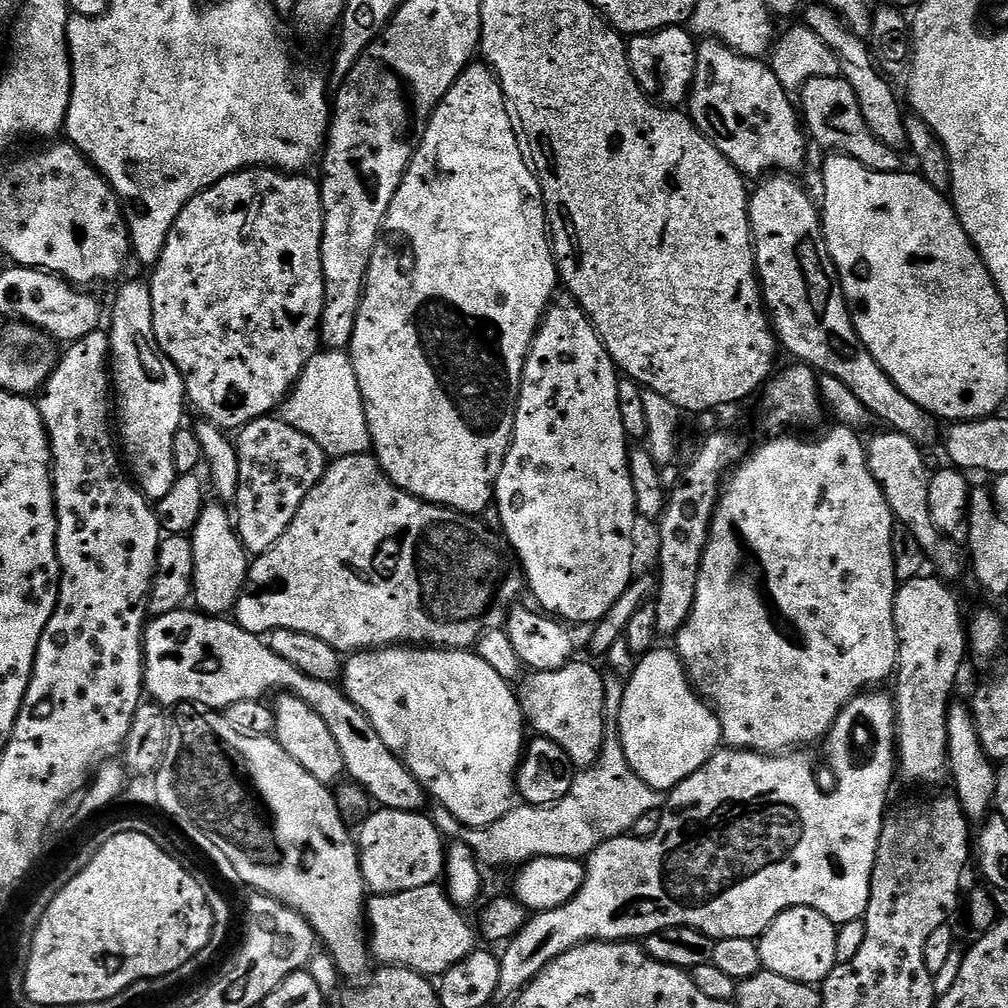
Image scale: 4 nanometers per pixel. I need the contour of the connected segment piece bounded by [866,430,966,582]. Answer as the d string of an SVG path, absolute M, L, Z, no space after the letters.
M880 430L876 437L866 444L868 453L868 469L878 482L886 502L890 506L895 523L899 527L910 530L914 538L918 538L918 546L922 546L925 557L936 563L935 571L945 581L953 582L966 572L966 560L962 555L962 548L955 544L955 539L949 538L945 533L939 532L934 526L934 518L930 518L930 467L924 461L921 445L915 444L900 432Z

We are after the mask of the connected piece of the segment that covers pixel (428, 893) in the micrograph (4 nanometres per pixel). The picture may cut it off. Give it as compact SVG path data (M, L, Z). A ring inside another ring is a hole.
M439 883L430 886L418 886L418 890L406 890L402 894L394 894L393 896L373 895L366 904L366 928L370 933L370 952L373 957L380 959L379 963L384 966L395 966L398 968L409 968L419 974L419 976L427 976L429 978L439 978L443 976L446 970L450 970L450 966L454 966L458 962L462 962L467 956L477 951L476 936L478 940L478 932L472 929L472 924L467 920L465 913L461 909L452 904L451 898L447 891Z

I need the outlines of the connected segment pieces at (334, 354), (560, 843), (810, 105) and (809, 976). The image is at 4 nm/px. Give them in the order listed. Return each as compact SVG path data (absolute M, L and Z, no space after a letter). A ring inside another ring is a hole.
M321 350L314 358L310 358L306 370L302 370L298 382L282 405L282 418L290 426L294 426L294 430L302 430L302 434L314 438L314 442L322 446L325 456L329 458L362 454L368 452L372 446L362 390L358 390L358 374L354 374L351 355L344 350Z
M608 730L604 734L600 757L589 768L575 773L569 792L561 801L544 807L524 808L524 832L528 836L520 836L520 816L516 810L481 828L465 828L450 810L437 803L431 805L430 815L441 836L468 846L481 865L508 868L511 864L523 866L538 858L583 861L602 842L629 835L642 814L663 809L665 803L665 793L642 782L630 766L620 745L619 731Z
M843 76L810 78L798 92L798 108L811 143L819 144L829 153L854 158L875 172L901 171L901 153L887 148L878 142L878 138L874 138L874 134L870 134L862 118L862 110L858 110L858 98L854 90L850 90L850 82L846 82Z
M791 908L774 918L765 932L758 937L760 962L765 972L782 974L799 984L823 985L824 979L837 966L834 946L837 925L830 918L809 908Z

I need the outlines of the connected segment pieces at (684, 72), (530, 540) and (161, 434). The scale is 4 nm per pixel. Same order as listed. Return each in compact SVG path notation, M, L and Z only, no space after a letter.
M683 27L660 29L633 36L627 43L628 60L646 96L663 107L676 108L687 101L696 65L697 43Z
M575 302L568 304L553 303L544 314L544 322L540 331L536 333L532 349L524 363L524 373L520 379L520 396L516 400L516 421L512 427L512 444L504 459L502 470L496 479L494 493L494 512L500 515L502 535L508 545L515 552L517 561L522 569L526 588L532 591L532 596L537 600L539 607L545 613L559 618L561 621L572 624L595 625L606 613L622 598L622 594L632 583L634 577L631 570L633 557L633 523L638 515L636 499L634 498L634 482L628 469L628 454L630 451L630 437L625 434L622 426L622 410L618 406L618 369L613 364L610 354L605 350L596 333L596 327L588 321L588 316Z
M145 279L132 280L119 290L112 306L110 322L110 376L114 391L118 440L125 454L127 469L136 486L150 502L158 502L170 492L180 474L174 466L173 436L184 422L182 416L187 403L184 379L157 344L153 332L153 294L151 285Z

